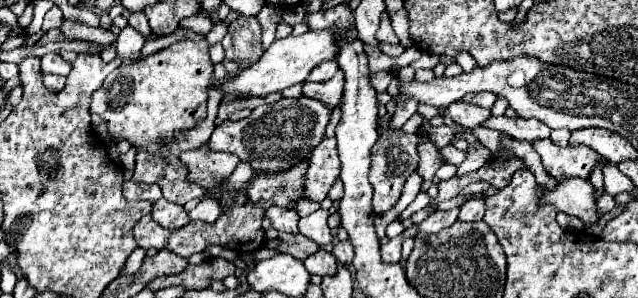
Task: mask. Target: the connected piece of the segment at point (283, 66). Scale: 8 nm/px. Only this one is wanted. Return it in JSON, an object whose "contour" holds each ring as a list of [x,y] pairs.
{"contour":[[[332,29],[322,31],[308,31],[304,35],[290,35],[286,39],[276,39],[270,49],[260,57],[256,65],[250,65],[246,71],[242,71],[238,77],[234,77],[230,83],[222,87],[222,93],[248,93],[254,97],[264,97],[272,91],[282,91],[286,87],[292,87],[296,83],[306,81],[308,73],[322,61],[330,61],[338,55],[342,37]]]}

